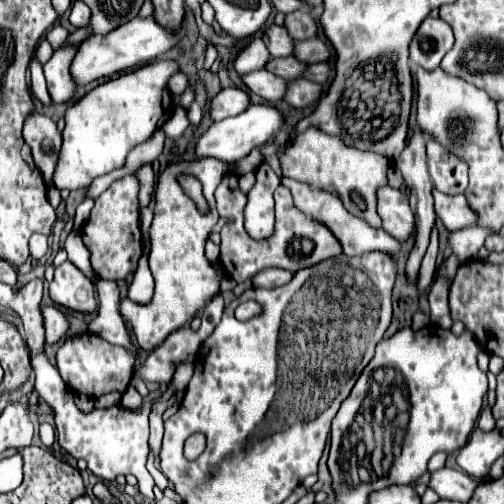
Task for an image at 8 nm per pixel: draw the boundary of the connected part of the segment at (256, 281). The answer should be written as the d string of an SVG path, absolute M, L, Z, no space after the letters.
M266 268L252 278L252 284L254 284L254 288L278 288L278 286L288 284L290 278L292 278L292 272L288 272L288 270Z

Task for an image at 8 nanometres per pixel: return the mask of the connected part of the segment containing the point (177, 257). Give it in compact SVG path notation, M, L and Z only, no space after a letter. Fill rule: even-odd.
M204 158L204 162L178 162L170 164L158 180L156 190L156 208L154 208L154 222L150 228L150 242L152 250L148 256L152 276L156 280L154 296L148 304L132 304L128 298L120 302L120 314L124 322L130 322L138 346L142 350L154 350L162 344L168 334L182 328L186 322L194 318L194 314L220 290L220 278L216 270L204 256L204 244L218 222L214 190L218 188L224 174L228 174L230 166L224 162L212 162L212 158ZM178 176L196 176L202 184L202 194L208 202L208 214L202 214L192 198L188 198L178 184Z

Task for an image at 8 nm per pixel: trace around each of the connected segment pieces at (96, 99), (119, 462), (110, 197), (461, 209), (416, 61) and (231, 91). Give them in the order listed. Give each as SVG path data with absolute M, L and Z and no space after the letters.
M150 62L96 86L70 104L64 116L64 144L54 172L54 186L58 190L88 188L96 176L122 168L130 150L146 142L172 116L172 98L166 82L174 72L178 72L174 62Z
M40 352L38 356L32 356L32 370L34 370L34 376L36 376L36 390L42 394L44 402L48 402L53 409L53 418L56 425L56 434L58 434L58 444L70 454L74 456L76 460L86 460L88 464L88 470L102 478L102 480L116 480L116 476L124 474L132 474L136 476L138 480L138 488L140 492L148 498L148 500L154 500L154 480L150 476L150 472L146 470L146 460L148 460L148 454L150 452L149 447L149 414L152 410L152 404L156 402L164 402L171 398L178 391L185 390L192 374L194 372L194 362L180 364L178 369L168 384L168 388L162 396L154 398L154 400L146 400L146 407L142 410L128 410L120 404L116 406L110 406L106 410L98 410L94 408L92 412L88 414L82 414L74 403L74 396L72 392L68 390L68 386L64 386L56 366L52 366L46 358L44 352Z
M134 174L124 176L98 196L96 206L90 212L88 222L82 228L82 238L90 250L90 262L96 274L104 280L124 280L128 278L138 264L142 254L142 234L140 234L140 200L138 200L138 178Z
M432 188L432 196L434 196L436 218L442 220L442 224L446 226L448 232L472 226L472 222L476 222L476 214L472 214L472 210L468 210L468 202L462 194L448 196L448 194L440 194L436 188Z
M426 18L412 44L410 44L410 64L414 68L434 70L440 66L444 54L452 48L454 34L452 28L440 18Z
M224 88L210 100L208 114L210 114L212 122L220 122L228 116L242 114L242 110L246 110L248 106L250 106L250 102L248 102L246 92L242 92L240 88Z

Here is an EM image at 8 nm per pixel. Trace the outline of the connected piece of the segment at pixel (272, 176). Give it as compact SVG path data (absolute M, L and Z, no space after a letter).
M268 164L256 168L256 184L248 190L244 208L244 226L254 240L266 240L274 234L274 198L272 192L280 186L280 178Z

